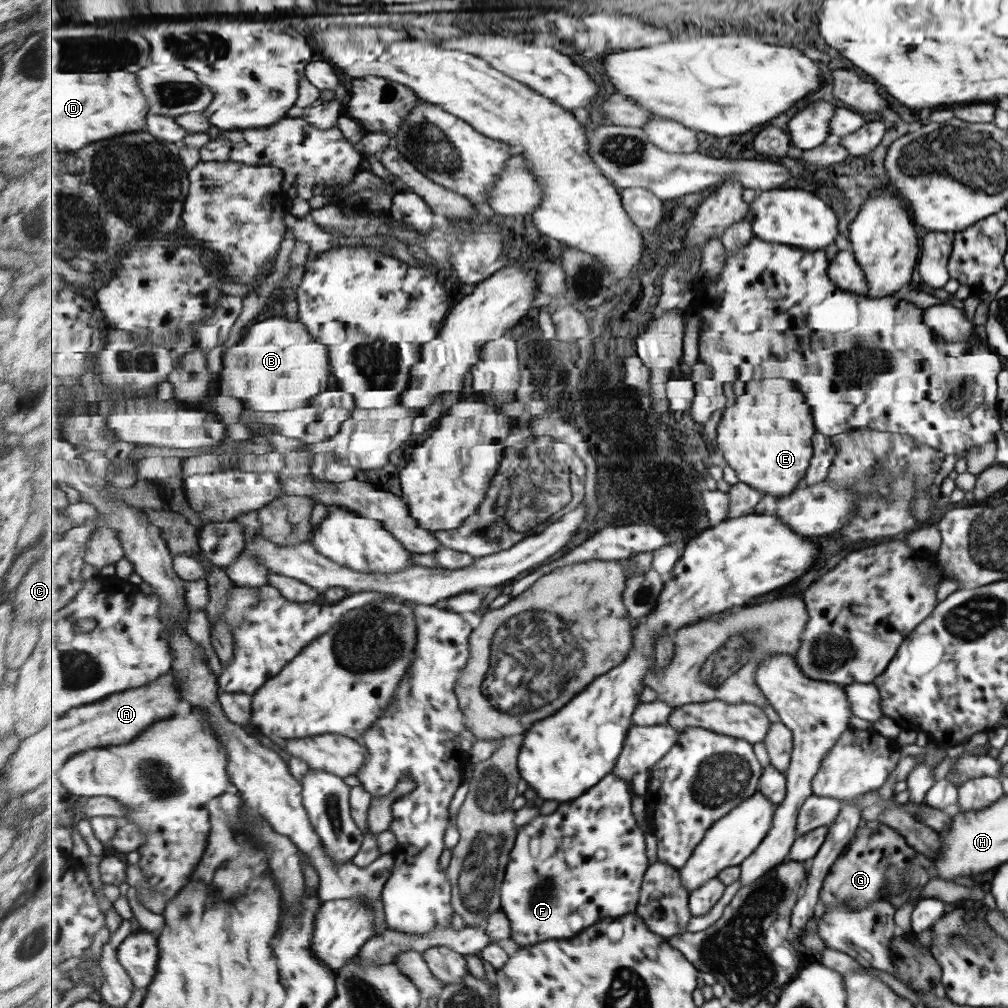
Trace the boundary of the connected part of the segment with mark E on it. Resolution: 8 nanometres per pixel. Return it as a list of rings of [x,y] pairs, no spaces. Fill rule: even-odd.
[[[783,378],[755,380],[746,383],[742,395],[734,398],[731,406],[721,414],[722,419],[718,425],[719,450],[723,452],[727,464],[737,470],[739,480],[774,499],[788,497],[797,491],[809,470],[809,436],[813,434],[811,410],[805,394],[799,392],[793,382]]]

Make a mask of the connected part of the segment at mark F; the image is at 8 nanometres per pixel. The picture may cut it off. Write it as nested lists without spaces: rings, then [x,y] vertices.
[[[609,774],[602,782],[599,782],[593,789],[589,789],[587,793],[582,794],[577,800],[560,803],[555,814],[537,816],[537,818],[531,819],[528,824],[518,829],[516,844],[507,865],[501,889],[501,910],[511,919],[511,927],[513,927],[511,939],[516,944],[521,946],[534,945],[551,939],[575,936],[575,932],[571,930],[571,924],[569,924],[569,918],[573,918],[573,914],[583,914],[583,916],[587,914],[589,924],[585,924],[585,926],[590,927],[593,925],[593,922],[601,922],[609,917],[624,917],[627,914],[635,913],[639,908],[643,880],[650,865],[649,856],[647,856],[647,844],[645,844],[645,833],[639,828],[639,824],[635,821],[635,816],[633,816],[633,794],[631,794],[631,788],[633,788],[632,780]]]

